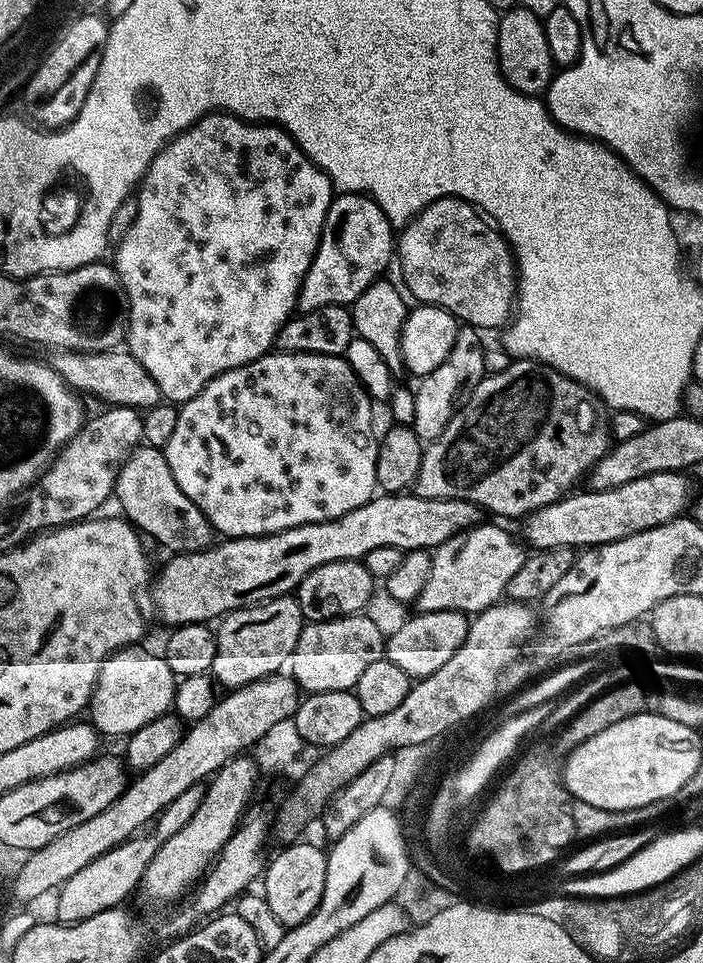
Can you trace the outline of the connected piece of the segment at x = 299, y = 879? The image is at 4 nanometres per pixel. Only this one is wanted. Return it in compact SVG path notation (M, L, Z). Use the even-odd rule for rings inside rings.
M292 842L276 857L267 861L262 873L262 895L270 904L271 912L284 924L285 929L293 928L296 924L306 922L314 910L318 910L318 902L322 902L322 890L326 890L326 864L328 853L316 844L300 844Z

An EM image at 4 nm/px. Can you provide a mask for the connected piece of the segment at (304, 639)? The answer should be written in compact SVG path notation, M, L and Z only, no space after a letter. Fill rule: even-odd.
M365 613L334 620L311 621L301 630L288 668L305 693L347 692L355 689L358 678L371 663L383 659L386 638Z

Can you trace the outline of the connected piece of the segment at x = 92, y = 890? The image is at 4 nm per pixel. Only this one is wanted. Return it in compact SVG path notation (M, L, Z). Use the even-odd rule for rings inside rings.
M204 784L190 786L186 794L178 794L178 798L174 798L174 802L166 806L166 810L156 815L151 827L132 836L106 854L94 858L94 862L82 866L82 870L78 870L74 878L61 884L55 893L55 896L57 895L55 919L62 924L77 924L86 918L94 918L94 914L102 914L102 910L121 907L125 903L124 899L132 891L135 893L139 889L142 874L146 874L146 866L150 866L150 858L158 854L162 842L166 842L166 838L174 838L174 834L178 834L178 830L182 830L182 826L190 822L198 806L202 806L204 789Z

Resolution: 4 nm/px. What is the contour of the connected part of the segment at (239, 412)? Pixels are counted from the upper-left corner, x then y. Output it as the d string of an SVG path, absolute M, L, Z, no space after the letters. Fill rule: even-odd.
M273 350L266 356L259 356L254 362L218 374L194 398L190 398L178 408L178 426L174 435L163 448L164 457L174 474L174 482L182 489L182 494L202 510L202 514L221 537L269 536L294 526L306 526L314 522L326 522L358 510L366 501L372 499L376 487L376 449L378 432L372 429L372 407L374 401L368 391L360 384L360 379L343 356L326 354L306 354L305 352L281 352Z

